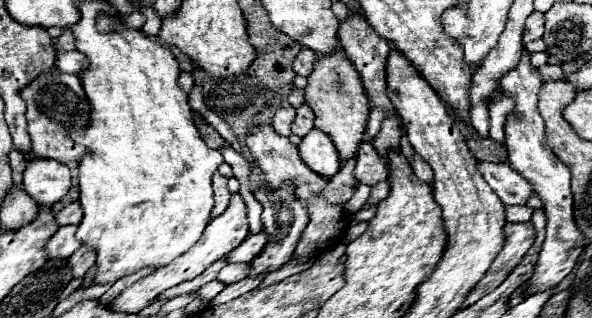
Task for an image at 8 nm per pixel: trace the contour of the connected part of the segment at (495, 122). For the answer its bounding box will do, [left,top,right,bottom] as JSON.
[489,94,515,144]

